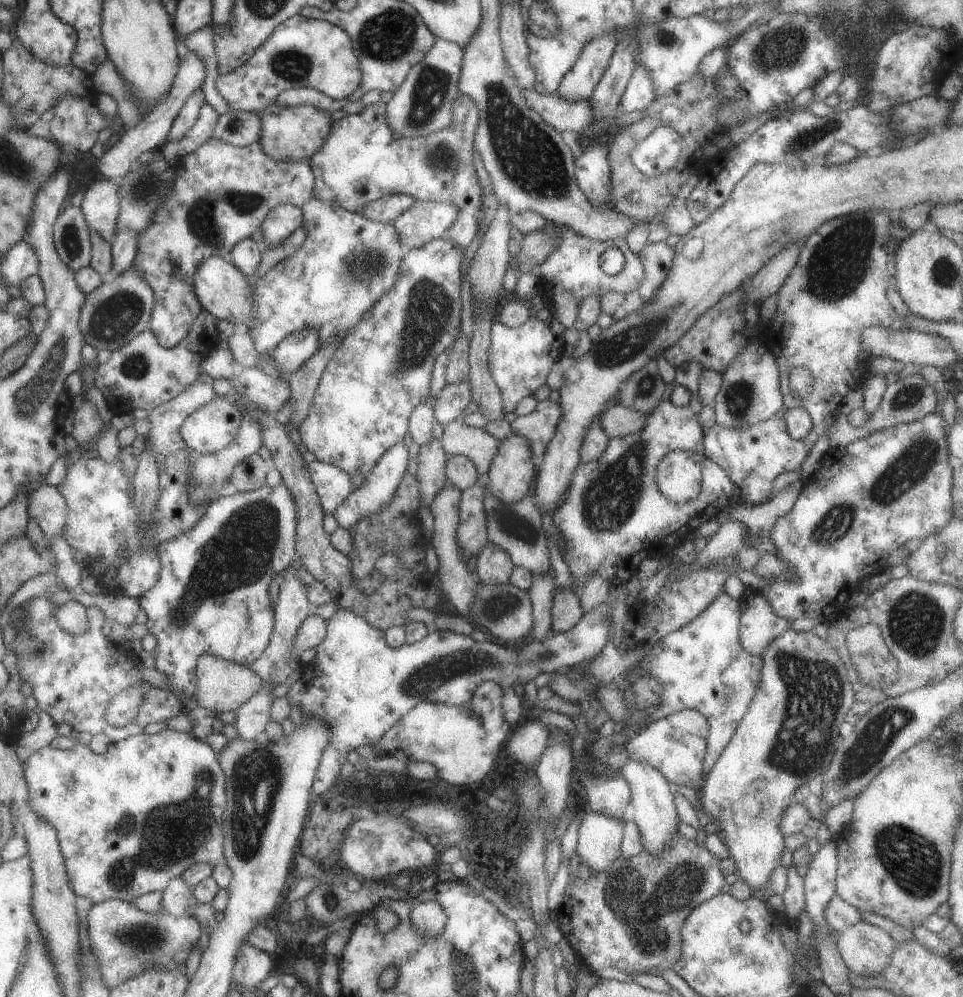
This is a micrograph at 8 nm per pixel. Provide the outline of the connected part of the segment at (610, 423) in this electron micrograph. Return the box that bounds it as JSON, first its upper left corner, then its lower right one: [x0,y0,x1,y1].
[598,404,646,439]

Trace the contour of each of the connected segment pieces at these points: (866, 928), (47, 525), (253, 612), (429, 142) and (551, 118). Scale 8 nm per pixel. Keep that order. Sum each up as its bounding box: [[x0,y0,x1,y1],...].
[[834,920,896,978],[25,484,65,539],[138,483,296,740],[309,94,482,251],[522,89,592,133]]

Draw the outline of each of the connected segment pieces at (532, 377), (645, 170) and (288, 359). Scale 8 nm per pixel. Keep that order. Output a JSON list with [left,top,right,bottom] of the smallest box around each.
[[487,313,564,413],[629,126,682,177],[269,327,318,378]]

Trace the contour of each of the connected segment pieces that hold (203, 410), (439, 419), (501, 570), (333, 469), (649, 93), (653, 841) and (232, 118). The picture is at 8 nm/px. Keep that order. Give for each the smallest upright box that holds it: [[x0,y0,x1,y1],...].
[[178,397,240,453],[431,380,470,428],[473,542,513,585],[307,459,352,516],[618,63,656,114],[621,760,680,857],[213,111,260,147]]

